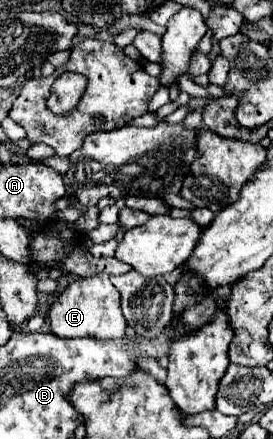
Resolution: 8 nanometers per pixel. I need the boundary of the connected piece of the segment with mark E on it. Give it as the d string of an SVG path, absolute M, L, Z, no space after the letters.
M96 274L90 278L74 280L50 306L50 326L52 332L60 338L100 338L100 340L112 340L112 338L124 338L128 324L120 312L120 300L118 290L110 282L108 274Z

